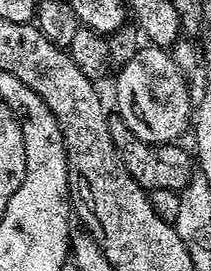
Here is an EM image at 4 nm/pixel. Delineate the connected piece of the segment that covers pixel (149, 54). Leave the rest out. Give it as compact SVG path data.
M150 45L140 46L139 52L129 61L129 65L118 68L119 80L115 83L115 103L117 114L123 118L125 125L133 129L137 137L146 143L173 143L182 140L182 135L188 134L193 123L193 97L187 88L188 76L174 64L173 57L164 48Z

